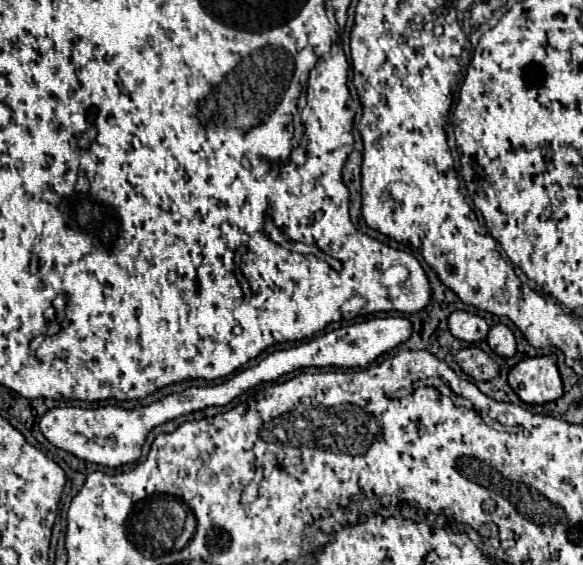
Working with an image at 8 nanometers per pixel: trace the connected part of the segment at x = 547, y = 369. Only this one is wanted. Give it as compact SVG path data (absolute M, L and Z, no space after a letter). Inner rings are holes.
M554 354L518 362L510 370L508 382L526 404L546 404L562 396L562 380Z

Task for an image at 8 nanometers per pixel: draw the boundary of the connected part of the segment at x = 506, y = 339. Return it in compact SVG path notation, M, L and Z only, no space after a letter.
M496 324L490 328L488 332L488 346L500 354L500 356L514 356L516 354L516 340L514 340L514 334L508 326L504 324Z

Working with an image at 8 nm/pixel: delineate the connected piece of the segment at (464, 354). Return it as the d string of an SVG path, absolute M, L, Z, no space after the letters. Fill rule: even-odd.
M462 348L456 354L458 366L474 380L492 380L498 376L498 364L480 348Z

